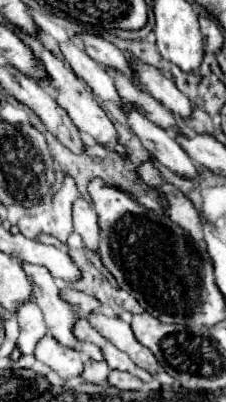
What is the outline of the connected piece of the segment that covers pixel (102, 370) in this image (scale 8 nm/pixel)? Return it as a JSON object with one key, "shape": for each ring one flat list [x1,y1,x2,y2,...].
{"shape":[[87,360,87,362,85,362,85,370,83,370,83,378,85,378,87,382,101,384,103,380,107,380,109,372,111,372,111,370,109,370,109,366,107,366,105,360,101,360,101,362,97,362,97,360]]}

